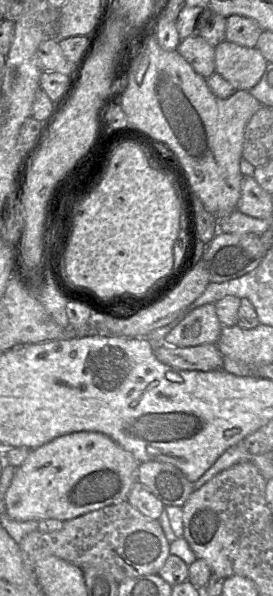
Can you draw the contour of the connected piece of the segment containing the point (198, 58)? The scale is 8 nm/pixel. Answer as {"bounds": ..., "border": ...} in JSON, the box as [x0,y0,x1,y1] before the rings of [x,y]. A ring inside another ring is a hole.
{"bounds":[176,34,215,78],"border":[[[198,34],[182,39],[176,50],[204,78],[215,73],[215,47]]]}

